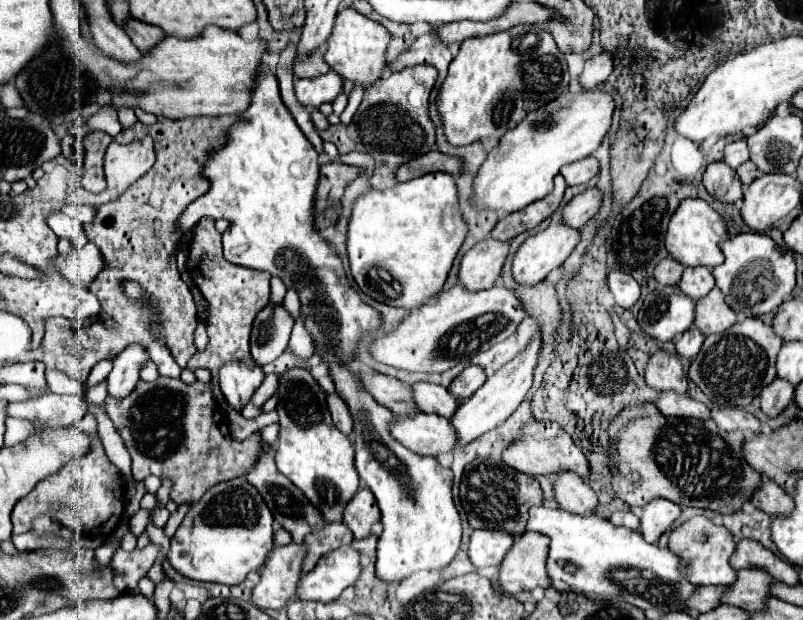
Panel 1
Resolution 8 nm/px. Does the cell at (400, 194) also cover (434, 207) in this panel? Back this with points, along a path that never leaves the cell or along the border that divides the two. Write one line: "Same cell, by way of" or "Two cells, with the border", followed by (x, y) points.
Same cell, by way of (415, 211)

